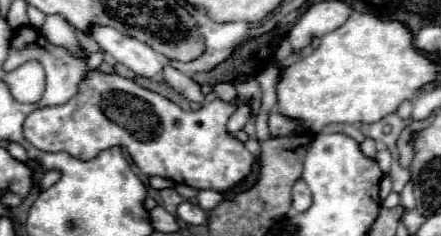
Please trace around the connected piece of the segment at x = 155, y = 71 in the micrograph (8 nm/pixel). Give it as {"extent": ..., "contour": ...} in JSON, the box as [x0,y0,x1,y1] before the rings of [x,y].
{"extent":[89,24,167,78],"contour":[[[93,24],[89,28],[89,34],[101,46],[101,50],[113,56],[119,64],[131,68],[135,74],[145,78],[161,78],[167,60],[145,42],[139,42],[137,38],[123,34],[113,26]]]}

